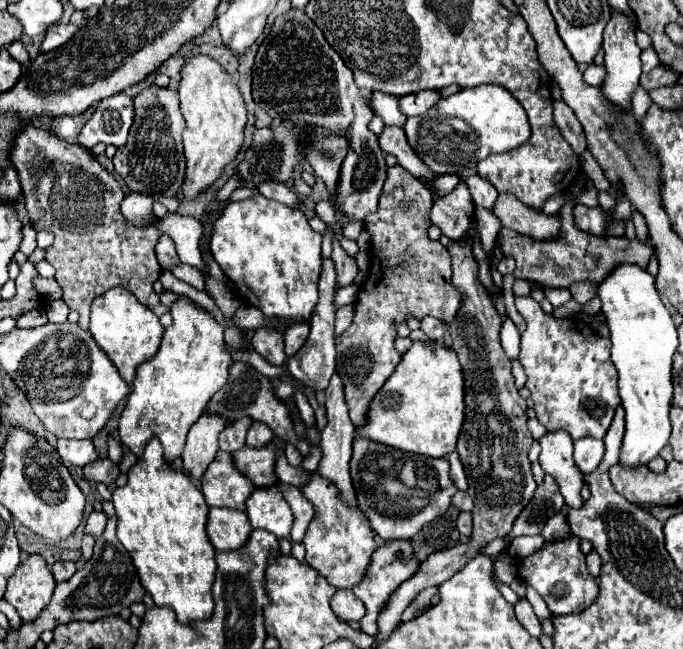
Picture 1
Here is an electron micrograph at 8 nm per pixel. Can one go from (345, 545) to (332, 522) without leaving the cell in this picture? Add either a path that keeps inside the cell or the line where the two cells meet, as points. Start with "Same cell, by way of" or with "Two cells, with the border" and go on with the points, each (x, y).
Same cell, by way of (343, 534)

